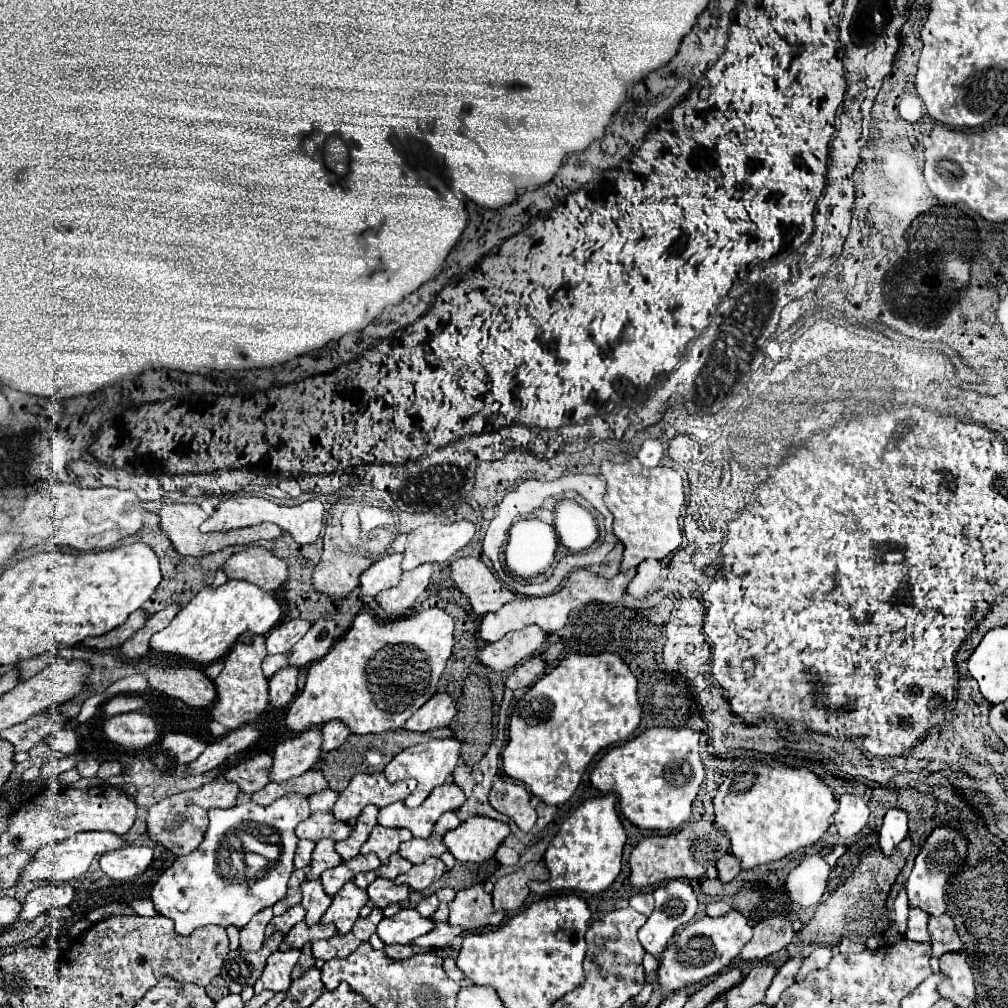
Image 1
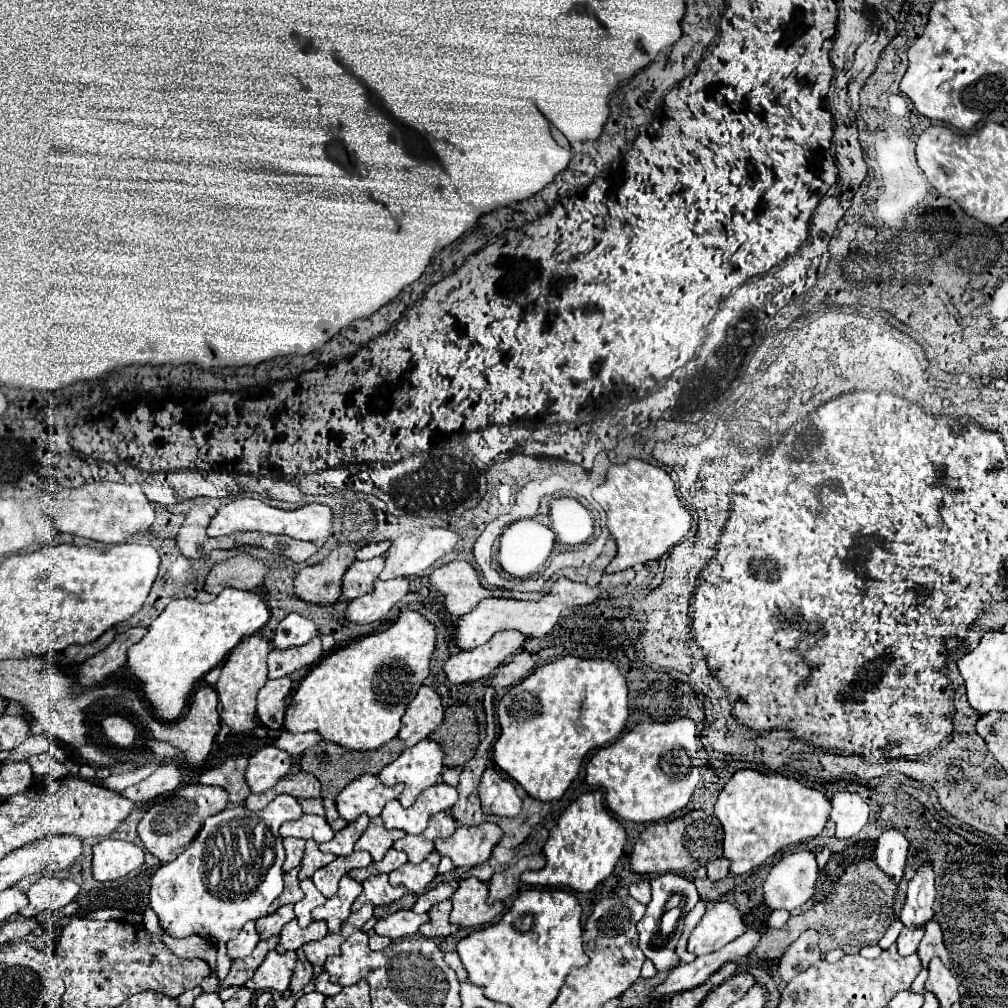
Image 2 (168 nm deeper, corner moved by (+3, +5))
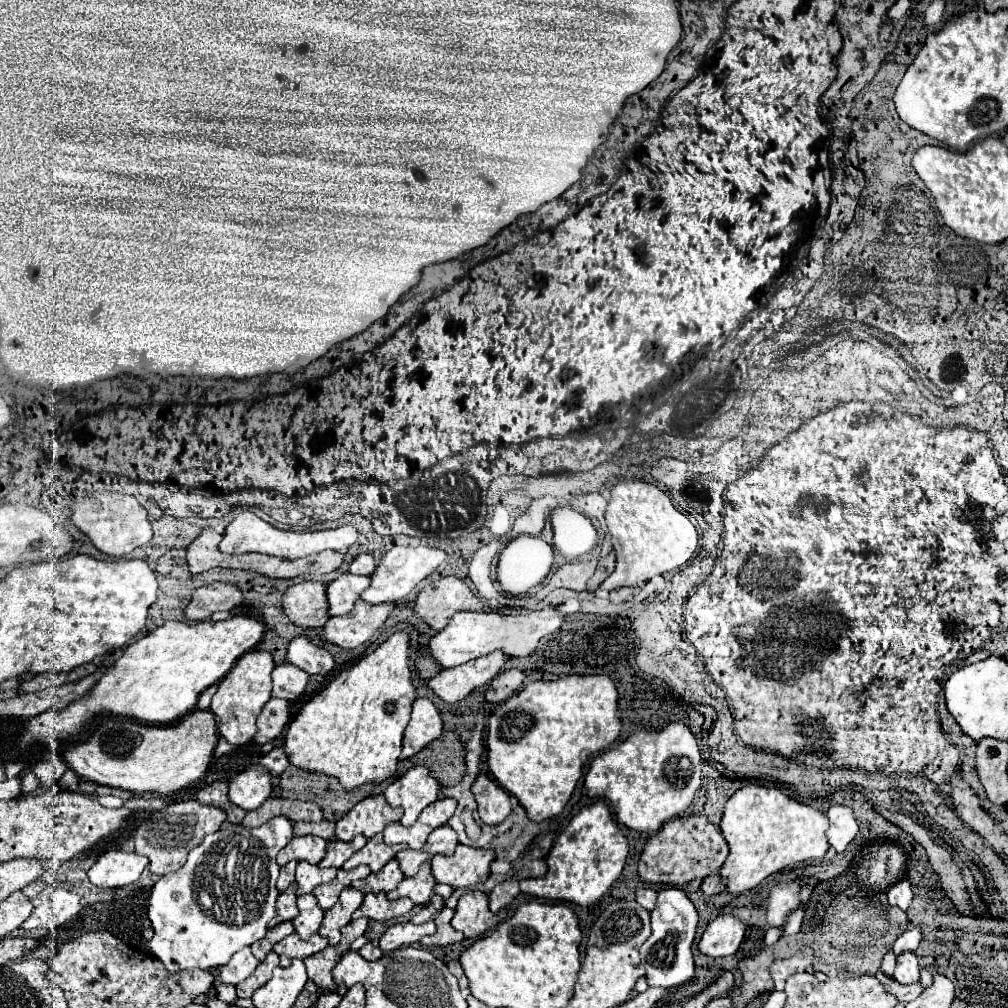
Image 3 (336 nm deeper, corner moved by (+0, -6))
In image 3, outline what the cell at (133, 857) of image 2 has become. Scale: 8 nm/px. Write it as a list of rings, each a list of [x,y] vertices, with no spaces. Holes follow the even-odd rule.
[[[110,850],[102,854],[98,862],[88,870],[88,878],[98,888],[122,888],[136,882],[146,866],[146,856]]]

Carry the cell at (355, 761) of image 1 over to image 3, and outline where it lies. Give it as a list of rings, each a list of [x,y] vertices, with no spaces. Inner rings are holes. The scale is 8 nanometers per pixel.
[[[298,766],[286,768],[286,772],[280,774],[280,788],[282,798],[294,798],[294,800],[314,800],[324,810],[324,820],[336,822],[346,814],[358,800],[370,796],[376,788],[376,784],[364,784],[354,790],[342,788],[338,778],[326,776],[322,772],[310,772]]]

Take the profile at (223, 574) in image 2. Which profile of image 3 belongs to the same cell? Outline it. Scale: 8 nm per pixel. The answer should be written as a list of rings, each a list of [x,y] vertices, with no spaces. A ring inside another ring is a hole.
[[[212,582],[194,592],[192,602],[186,606],[188,620],[208,620],[216,610],[234,610],[242,604],[242,588],[234,582]]]

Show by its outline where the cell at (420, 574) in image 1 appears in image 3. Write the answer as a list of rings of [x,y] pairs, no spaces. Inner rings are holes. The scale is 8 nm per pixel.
[[[358,600],[354,612],[344,616],[334,616],[324,624],[322,638],[340,648],[358,648],[370,640],[392,614],[396,604],[368,604]]]

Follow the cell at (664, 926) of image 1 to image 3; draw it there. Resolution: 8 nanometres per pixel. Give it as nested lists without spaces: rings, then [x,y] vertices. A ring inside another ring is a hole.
[[[664,888],[658,892],[656,908],[652,914],[652,934],[650,938],[640,946],[640,958],[652,958],[648,960],[646,980],[650,986],[678,986],[694,976],[694,958],[692,958],[692,942],[698,926],[698,912],[684,890],[680,888]]]

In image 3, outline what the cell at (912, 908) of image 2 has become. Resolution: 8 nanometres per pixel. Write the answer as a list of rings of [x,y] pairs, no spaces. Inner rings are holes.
[[[914,926],[898,936],[898,940],[894,942],[894,952],[900,954],[902,950],[916,950],[920,942],[922,942],[922,930],[918,926]]]

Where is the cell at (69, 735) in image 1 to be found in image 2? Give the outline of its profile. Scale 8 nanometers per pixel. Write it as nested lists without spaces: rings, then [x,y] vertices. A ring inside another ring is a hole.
[[[47,733],[43,735],[33,735],[33,737],[27,737],[19,747],[15,747],[9,757],[3,761],[3,765],[9,765],[9,763],[19,763],[19,761],[27,761],[31,755],[37,755],[37,753],[45,753],[49,751],[53,745],[51,737]]]

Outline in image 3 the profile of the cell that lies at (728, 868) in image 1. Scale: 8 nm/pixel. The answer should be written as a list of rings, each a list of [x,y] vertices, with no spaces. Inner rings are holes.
[[[712,874],[712,876],[706,876],[700,890],[708,896],[714,896],[714,894],[720,894],[722,890],[726,890],[726,878],[720,876],[720,874]]]

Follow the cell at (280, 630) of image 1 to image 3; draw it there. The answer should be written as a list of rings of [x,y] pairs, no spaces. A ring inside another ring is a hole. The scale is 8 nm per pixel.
[[[298,634],[288,644],[288,662],[304,668],[308,674],[328,674],[334,668],[332,654],[304,634]]]

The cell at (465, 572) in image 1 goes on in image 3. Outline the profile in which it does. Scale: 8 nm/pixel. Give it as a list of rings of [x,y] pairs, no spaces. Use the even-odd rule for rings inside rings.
[[[456,576],[440,578],[428,584],[416,596],[416,614],[422,616],[434,630],[442,630],[456,612],[462,610],[488,610],[482,600]]]

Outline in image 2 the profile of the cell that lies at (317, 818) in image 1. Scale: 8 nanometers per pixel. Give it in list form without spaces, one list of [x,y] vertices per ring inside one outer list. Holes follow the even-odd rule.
[[[303,815],[297,821],[289,821],[283,823],[283,827],[279,829],[281,837],[299,837],[299,839],[313,839],[317,843],[327,843],[333,839],[333,829],[329,827],[325,817],[319,815]]]

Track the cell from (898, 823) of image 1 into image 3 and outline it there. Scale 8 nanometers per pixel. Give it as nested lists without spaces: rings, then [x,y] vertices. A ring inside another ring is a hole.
[[[904,874],[898,882],[894,882],[886,890],[886,894],[888,894],[888,902],[892,906],[898,906],[898,908],[902,908],[906,912],[908,906],[910,906],[910,900],[912,900],[912,884],[910,884],[910,878]]]

